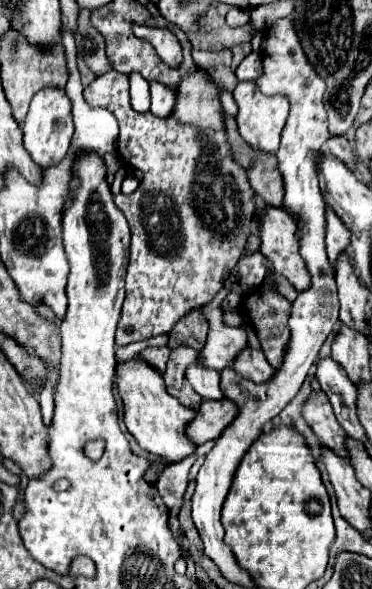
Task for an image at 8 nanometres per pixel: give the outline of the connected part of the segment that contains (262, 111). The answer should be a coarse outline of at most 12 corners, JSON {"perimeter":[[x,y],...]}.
{"perimeter":[[238,82],[240,136],[276,152],[288,118],[284,94],[266,96],[256,82]]}

